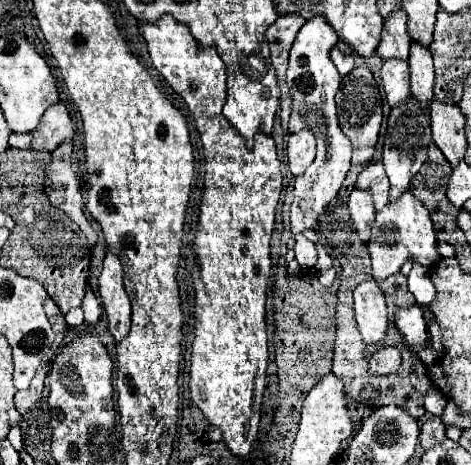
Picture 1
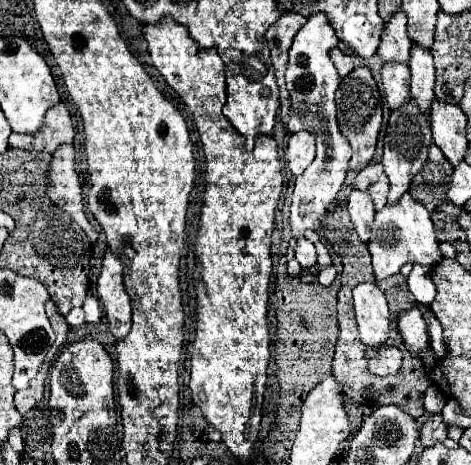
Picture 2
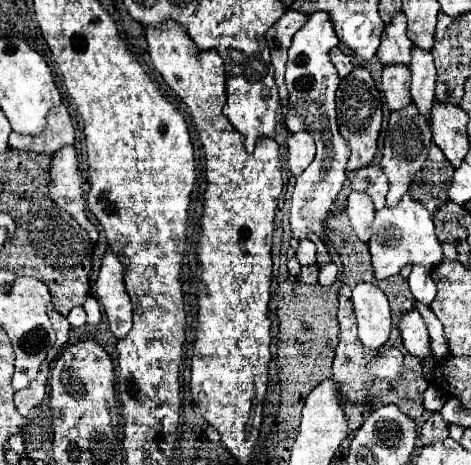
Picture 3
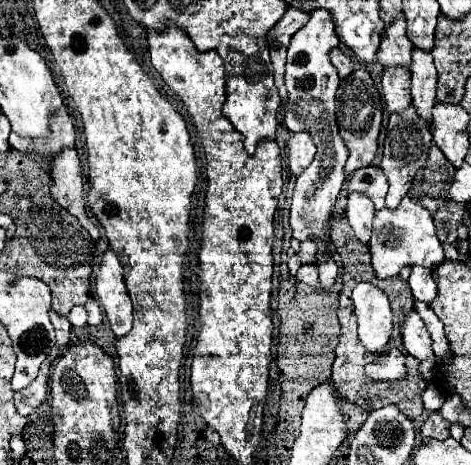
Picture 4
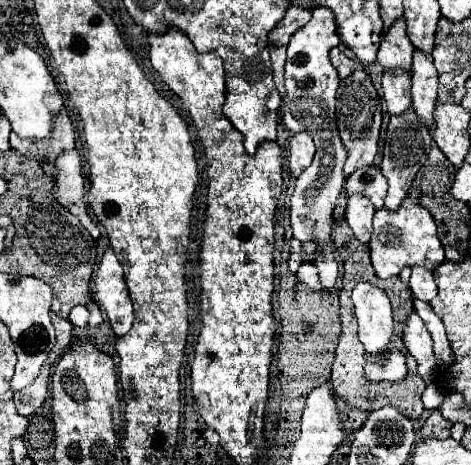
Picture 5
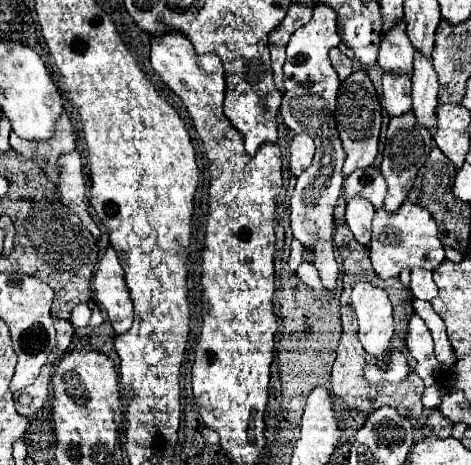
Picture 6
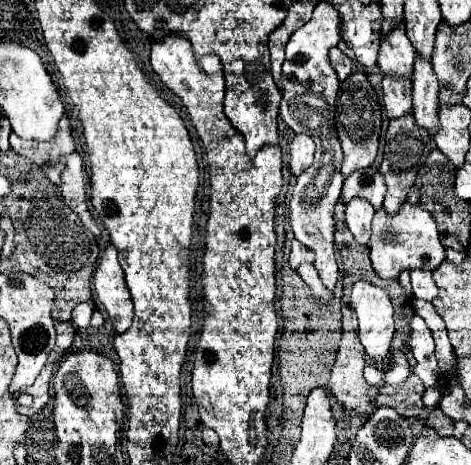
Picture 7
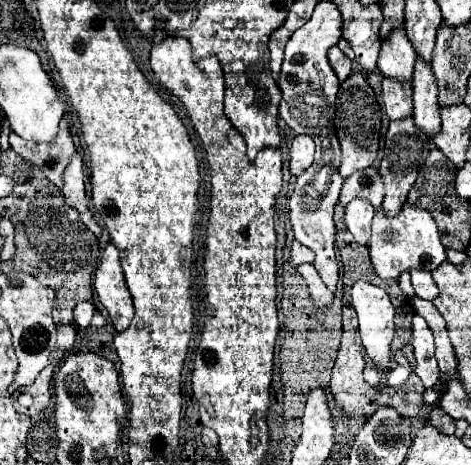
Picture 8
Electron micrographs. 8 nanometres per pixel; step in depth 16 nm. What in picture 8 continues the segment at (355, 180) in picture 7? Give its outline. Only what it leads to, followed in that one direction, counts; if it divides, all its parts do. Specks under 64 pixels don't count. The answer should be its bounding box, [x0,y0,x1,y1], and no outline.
[338,168,384,208]

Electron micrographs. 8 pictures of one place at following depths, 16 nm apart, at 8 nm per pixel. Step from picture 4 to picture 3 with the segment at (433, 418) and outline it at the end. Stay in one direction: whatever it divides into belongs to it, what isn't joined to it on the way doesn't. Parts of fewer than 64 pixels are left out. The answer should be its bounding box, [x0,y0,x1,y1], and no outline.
[420,412,448,444]

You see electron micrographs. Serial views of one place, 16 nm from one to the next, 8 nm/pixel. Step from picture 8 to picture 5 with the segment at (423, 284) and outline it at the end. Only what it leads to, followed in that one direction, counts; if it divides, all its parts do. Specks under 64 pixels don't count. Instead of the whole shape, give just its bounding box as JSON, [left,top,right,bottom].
[410,268,436,298]

